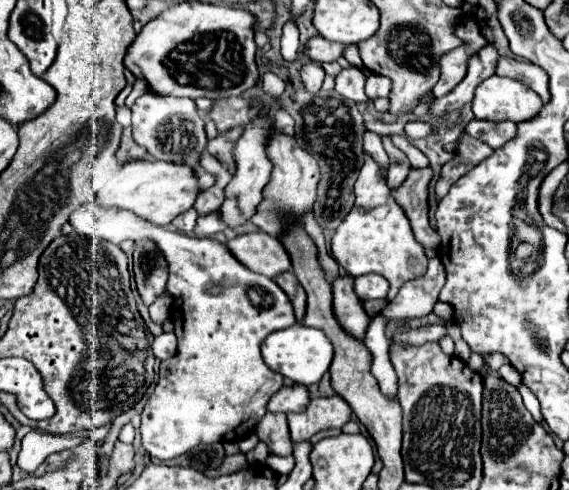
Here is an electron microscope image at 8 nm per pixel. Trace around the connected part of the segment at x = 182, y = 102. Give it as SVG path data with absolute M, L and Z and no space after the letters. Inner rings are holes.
M146 92L132 106L132 134L134 142L146 148L146 152L158 160L166 160L172 164L184 164L194 168L206 150L206 130L204 122L198 116L196 102L190 98L172 98L172 96L156 96L154 92Z

